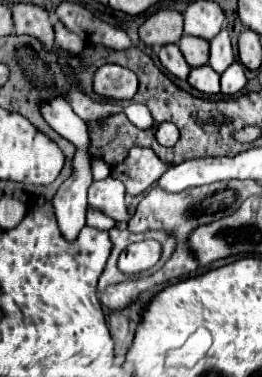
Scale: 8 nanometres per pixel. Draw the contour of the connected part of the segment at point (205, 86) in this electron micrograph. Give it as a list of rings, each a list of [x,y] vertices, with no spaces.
[[[200,65],[198,69],[190,69],[188,83],[200,93],[218,93],[220,91],[220,75],[214,73],[210,65]]]

